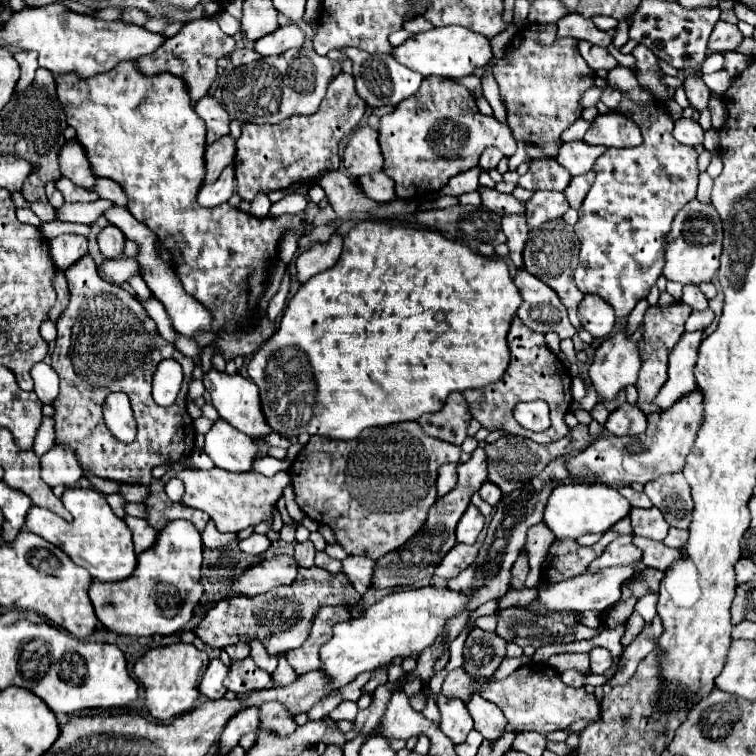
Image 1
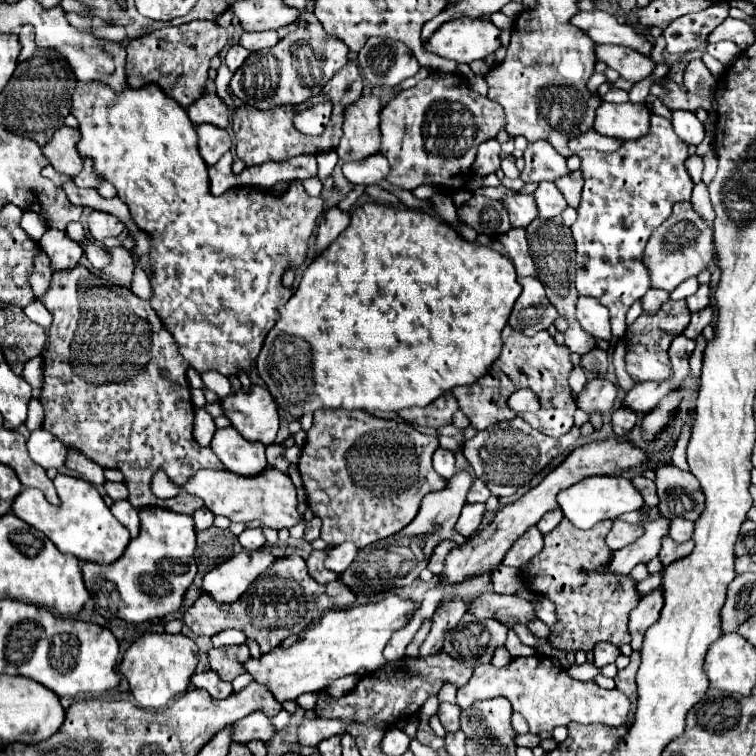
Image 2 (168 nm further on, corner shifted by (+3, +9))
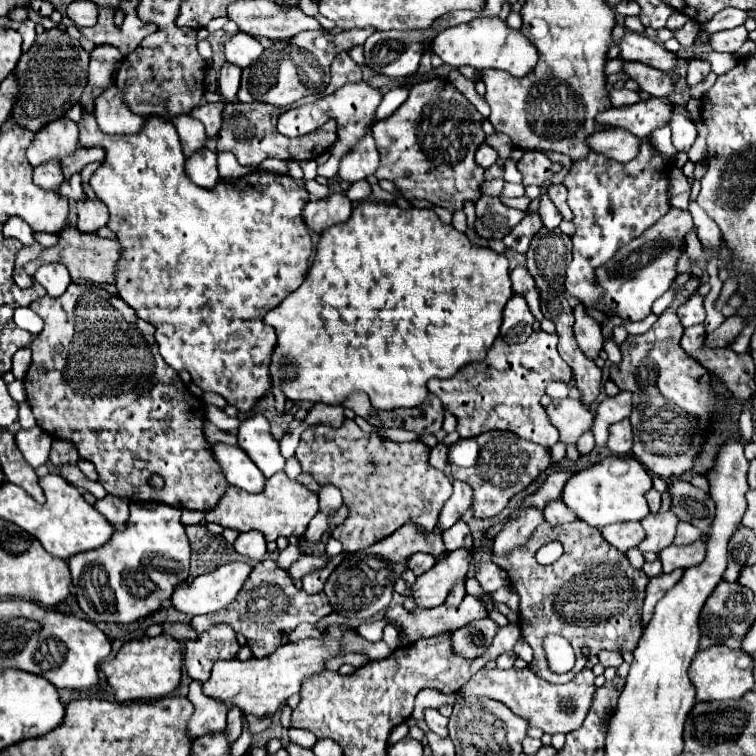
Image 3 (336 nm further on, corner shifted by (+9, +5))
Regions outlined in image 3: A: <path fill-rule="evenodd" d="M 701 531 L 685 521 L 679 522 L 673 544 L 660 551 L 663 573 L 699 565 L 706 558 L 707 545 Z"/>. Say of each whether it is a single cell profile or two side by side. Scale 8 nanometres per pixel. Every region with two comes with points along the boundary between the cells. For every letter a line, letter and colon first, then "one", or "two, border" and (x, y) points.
A: two, border (700, 538), (689, 544), (673, 544)

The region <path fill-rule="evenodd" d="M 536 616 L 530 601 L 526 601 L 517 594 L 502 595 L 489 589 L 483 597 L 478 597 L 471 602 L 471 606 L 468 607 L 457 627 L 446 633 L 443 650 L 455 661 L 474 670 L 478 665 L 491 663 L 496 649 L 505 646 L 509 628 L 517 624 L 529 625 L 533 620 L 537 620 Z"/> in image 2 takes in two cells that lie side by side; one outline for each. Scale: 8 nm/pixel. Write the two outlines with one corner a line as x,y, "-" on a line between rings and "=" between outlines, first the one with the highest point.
491,589
483,597
471,602
468,609
478,618
494,619
507,628
517,624
529,625
537,620
536,611
530,601
517,594
502,595
=
469,609
456,628
446,633
443,650
473,669
490,664
498,647
505,646
509,628
494,619
478,618

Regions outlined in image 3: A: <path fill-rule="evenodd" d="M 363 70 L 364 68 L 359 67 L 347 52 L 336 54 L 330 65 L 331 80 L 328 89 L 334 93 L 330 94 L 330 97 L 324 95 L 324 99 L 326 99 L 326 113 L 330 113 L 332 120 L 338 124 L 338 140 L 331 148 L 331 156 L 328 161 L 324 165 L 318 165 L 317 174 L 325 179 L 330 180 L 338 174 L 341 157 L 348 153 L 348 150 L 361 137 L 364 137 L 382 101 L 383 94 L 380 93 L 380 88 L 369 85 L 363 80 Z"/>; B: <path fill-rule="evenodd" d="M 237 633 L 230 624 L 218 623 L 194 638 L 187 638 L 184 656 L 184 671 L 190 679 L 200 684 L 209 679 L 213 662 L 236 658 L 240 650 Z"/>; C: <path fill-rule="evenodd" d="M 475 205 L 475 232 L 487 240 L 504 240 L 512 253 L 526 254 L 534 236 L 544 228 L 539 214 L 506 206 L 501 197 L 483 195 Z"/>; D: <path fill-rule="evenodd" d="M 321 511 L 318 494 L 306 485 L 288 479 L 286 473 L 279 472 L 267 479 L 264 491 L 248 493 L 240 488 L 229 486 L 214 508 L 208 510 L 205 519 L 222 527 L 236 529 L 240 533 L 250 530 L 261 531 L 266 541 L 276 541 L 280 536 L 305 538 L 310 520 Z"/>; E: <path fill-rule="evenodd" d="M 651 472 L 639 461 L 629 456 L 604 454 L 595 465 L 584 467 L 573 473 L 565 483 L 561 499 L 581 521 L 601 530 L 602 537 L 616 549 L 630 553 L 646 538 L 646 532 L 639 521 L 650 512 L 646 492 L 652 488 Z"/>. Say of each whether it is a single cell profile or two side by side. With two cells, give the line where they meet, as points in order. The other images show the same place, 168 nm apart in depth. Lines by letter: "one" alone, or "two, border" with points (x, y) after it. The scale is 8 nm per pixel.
A: two, border (362, 80), (346, 82), (334, 91)
B: one
C: two, border (525, 212), (523, 217), (503, 239)
D: one
E: two, border (638, 521), (612, 522), (606, 524), (601, 530)

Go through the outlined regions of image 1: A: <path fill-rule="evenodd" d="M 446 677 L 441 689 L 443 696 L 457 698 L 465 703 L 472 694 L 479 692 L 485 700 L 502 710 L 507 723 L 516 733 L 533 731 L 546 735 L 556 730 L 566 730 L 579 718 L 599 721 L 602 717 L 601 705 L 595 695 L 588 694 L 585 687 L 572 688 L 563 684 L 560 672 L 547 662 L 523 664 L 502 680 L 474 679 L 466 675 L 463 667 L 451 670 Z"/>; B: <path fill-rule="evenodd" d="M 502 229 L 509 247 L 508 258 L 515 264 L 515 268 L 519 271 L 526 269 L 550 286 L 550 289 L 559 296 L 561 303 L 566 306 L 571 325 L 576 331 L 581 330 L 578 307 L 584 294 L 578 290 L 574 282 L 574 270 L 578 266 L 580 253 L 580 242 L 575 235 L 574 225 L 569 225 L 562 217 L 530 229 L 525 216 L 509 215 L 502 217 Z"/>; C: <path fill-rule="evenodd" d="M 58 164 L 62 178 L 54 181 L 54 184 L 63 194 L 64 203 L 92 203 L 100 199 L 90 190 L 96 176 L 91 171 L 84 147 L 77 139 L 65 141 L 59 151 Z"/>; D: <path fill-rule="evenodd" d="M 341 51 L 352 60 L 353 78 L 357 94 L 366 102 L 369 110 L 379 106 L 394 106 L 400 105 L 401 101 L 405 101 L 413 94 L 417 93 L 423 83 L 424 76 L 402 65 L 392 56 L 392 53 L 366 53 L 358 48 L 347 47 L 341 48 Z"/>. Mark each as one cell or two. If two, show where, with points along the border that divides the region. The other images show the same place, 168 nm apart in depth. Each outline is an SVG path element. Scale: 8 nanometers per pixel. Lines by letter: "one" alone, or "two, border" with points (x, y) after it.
A: one
B: two, border (530, 229), (522, 249), (524, 268)
C: two, border (62, 177), (66, 177), (80, 187), (89, 189)
D: one

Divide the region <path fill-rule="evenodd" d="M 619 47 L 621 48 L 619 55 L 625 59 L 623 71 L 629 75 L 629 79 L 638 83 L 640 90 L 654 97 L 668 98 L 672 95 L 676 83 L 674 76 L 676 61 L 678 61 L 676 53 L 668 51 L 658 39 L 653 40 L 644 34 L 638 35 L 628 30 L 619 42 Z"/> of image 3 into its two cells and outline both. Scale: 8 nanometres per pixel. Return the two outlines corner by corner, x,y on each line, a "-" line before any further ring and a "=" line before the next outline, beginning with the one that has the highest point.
626,30
619,47
621,48
619,55
625,61
649,65
649,68
659,69
669,75
674,75
676,71
678,55
668,51
658,39
653,40
644,34
638,35
=
625,61
623,71
638,83
640,90
654,97
668,98
675,90
675,76
649,68
649,65

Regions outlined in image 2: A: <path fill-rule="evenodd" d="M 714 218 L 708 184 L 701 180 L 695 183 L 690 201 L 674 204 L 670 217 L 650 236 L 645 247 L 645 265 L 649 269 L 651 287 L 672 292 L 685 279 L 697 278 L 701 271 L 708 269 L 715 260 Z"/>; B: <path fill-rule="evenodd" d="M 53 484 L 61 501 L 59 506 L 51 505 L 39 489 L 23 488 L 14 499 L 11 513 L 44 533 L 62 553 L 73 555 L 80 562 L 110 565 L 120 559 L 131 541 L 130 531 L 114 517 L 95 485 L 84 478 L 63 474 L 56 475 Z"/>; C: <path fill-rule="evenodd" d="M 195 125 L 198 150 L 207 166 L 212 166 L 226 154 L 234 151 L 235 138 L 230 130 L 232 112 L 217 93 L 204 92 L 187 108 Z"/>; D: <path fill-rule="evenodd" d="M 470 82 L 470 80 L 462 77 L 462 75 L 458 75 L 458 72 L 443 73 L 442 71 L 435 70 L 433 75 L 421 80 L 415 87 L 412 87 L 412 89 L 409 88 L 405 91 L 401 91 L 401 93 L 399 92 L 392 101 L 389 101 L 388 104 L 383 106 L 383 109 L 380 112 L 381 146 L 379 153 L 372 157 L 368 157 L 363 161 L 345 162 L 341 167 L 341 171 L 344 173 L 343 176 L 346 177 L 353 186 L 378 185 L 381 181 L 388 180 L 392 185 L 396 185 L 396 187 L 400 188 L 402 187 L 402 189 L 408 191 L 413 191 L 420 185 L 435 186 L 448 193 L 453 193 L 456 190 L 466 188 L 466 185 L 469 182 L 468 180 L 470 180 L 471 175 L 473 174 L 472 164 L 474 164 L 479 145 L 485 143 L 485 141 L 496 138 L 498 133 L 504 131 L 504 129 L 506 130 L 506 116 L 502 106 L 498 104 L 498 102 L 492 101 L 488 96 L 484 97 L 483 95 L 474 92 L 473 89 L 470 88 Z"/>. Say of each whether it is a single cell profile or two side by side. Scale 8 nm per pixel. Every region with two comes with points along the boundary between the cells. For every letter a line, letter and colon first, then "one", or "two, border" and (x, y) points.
A: two, border (688, 202), (699, 214), (711, 227)
B: one
C: two, border (195, 126), (202, 123), (210, 123), (229, 128)
D: two, border (379, 151), (389, 165), (387, 179)

